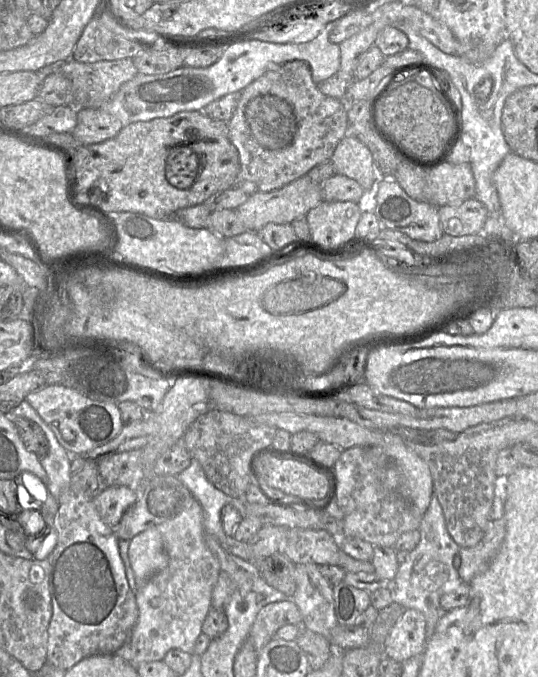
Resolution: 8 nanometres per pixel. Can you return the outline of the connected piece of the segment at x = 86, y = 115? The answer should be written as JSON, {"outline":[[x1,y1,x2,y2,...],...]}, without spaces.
{"outline":[[78,108,77,114,77,124,71,134,81,145,109,140,123,128,119,119,100,108]]}

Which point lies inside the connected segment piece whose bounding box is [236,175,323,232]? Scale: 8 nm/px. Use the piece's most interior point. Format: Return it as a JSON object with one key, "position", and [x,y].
{"position":[284,205]}

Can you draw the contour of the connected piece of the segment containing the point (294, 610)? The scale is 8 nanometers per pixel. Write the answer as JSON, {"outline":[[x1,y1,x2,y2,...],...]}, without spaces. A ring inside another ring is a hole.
{"outline":[[293,600,269,603,258,612,248,639,259,653,279,628,289,624,301,626,301,623,301,612]]}

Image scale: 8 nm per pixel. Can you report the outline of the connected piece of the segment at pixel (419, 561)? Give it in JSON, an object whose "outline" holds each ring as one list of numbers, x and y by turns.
{"outline":[[434,491,429,507,423,515,420,526,420,541,398,567,394,579,388,582,388,588,393,602,406,609,419,610,426,621,426,642,435,632,440,618,447,612,440,606,440,597,456,589,462,580,453,566,453,558,459,553,460,546,447,531,442,507]]}

